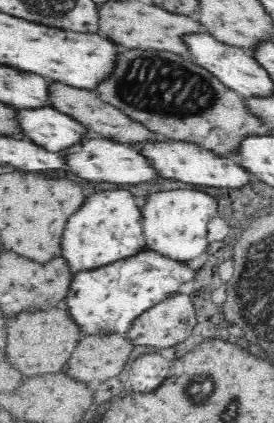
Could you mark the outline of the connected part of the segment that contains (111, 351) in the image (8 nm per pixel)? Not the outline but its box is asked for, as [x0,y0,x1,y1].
[67,335,131,381]

